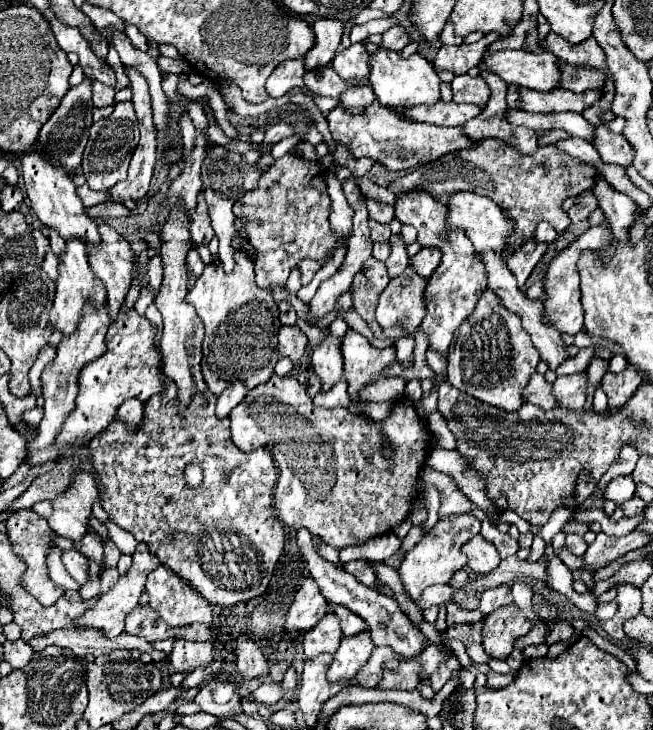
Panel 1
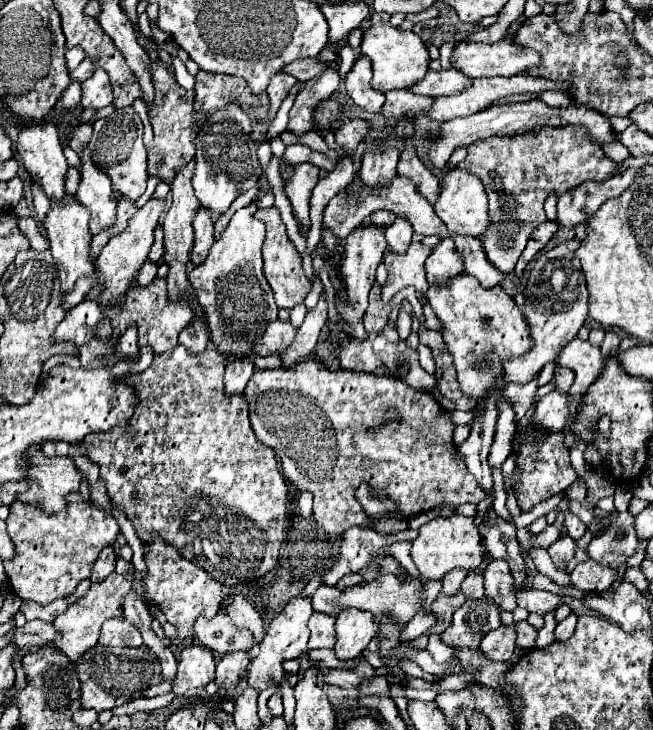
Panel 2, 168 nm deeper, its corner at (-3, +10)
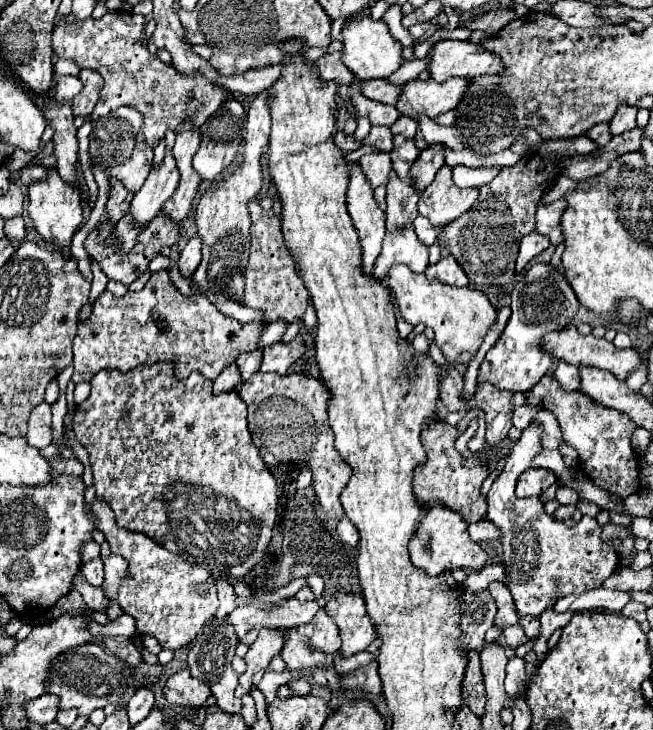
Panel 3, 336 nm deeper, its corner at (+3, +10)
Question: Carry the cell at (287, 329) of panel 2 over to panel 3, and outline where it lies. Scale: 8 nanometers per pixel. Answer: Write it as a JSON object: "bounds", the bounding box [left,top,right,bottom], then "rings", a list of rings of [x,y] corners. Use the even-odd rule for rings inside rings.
{"bounds":[73,270,263,382],"rings":[[[167,270],[151,274],[149,282],[141,292],[127,292],[123,298],[115,298],[111,292],[103,292],[101,298],[93,304],[91,316],[79,324],[77,338],[73,340],[73,382],[89,382],[99,370],[115,368],[119,372],[129,372],[139,366],[153,366],[157,362],[171,362],[173,374],[179,378],[187,378],[193,370],[203,374],[209,380],[215,380],[219,372],[235,362],[235,358],[243,352],[257,350],[257,340],[263,332],[261,322],[239,322],[233,318],[223,316],[203,294],[183,296],[177,286],[169,280]]]}

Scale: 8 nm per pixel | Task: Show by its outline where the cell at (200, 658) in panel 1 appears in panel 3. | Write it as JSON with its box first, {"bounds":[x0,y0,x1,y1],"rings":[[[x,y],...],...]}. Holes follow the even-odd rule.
{"bounds":[163,670,211,712],"rings":[[[181,670],[167,678],[163,694],[169,704],[183,706],[183,708],[197,712],[197,710],[205,708],[205,702],[211,696],[211,690],[207,684],[193,678],[189,674],[189,670]]]}

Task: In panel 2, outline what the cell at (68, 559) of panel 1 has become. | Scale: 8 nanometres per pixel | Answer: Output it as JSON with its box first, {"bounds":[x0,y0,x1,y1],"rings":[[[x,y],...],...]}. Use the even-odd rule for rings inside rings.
{"bounds":[91,546,115,582],"rings":[[[111,546],[103,548],[99,558],[95,560],[95,566],[91,570],[91,582],[101,582],[115,570],[115,550]]]}

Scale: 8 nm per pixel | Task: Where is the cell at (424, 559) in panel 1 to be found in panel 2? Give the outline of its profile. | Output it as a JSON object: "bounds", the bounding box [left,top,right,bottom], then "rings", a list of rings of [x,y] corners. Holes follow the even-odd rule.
{"bounds":[411,516,485,582],"rings":[[[449,516],[449,518],[433,518],[425,526],[419,528],[419,536],[413,540],[411,558],[419,570],[419,576],[423,582],[429,580],[441,580],[449,570],[463,568],[463,570],[475,570],[485,560],[485,544],[481,542],[481,534],[475,526],[473,518],[467,516]]]}

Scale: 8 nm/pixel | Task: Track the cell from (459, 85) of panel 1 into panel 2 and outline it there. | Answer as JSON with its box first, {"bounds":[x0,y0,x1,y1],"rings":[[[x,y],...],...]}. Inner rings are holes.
{"bounds":[411,70,473,96],"rings":[[[429,70],[427,76],[423,78],[423,82],[415,84],[411,88],[411,92],[415,94],[427,94],[427,96],[449,96],[449,94],[457,94],[463,92],[467,86],[471,86],[473,78],[467,78],[467,74],[463,74],[461,70],[441,70],[441,72],[433,72]]]}

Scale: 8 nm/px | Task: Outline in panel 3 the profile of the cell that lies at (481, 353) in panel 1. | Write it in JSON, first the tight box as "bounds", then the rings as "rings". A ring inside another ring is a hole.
{"bounds":[387,266,497,366],"rings":[[[393,266],[393,270],[389,270],[387,274],[387,280],[389,290],[399,304],[401,318],[413,326],[423,322],[435,332],[435,344],[441,348],[443,356],[449,362],[461,362],[467,366],[477,354],[483,338],[487,336],[489,326],[497,318],[497,310],[491,306],[487,296],[469,286],[455,288],[441,282],[433,282],[425,274],[411,272],[407,266]]]}

